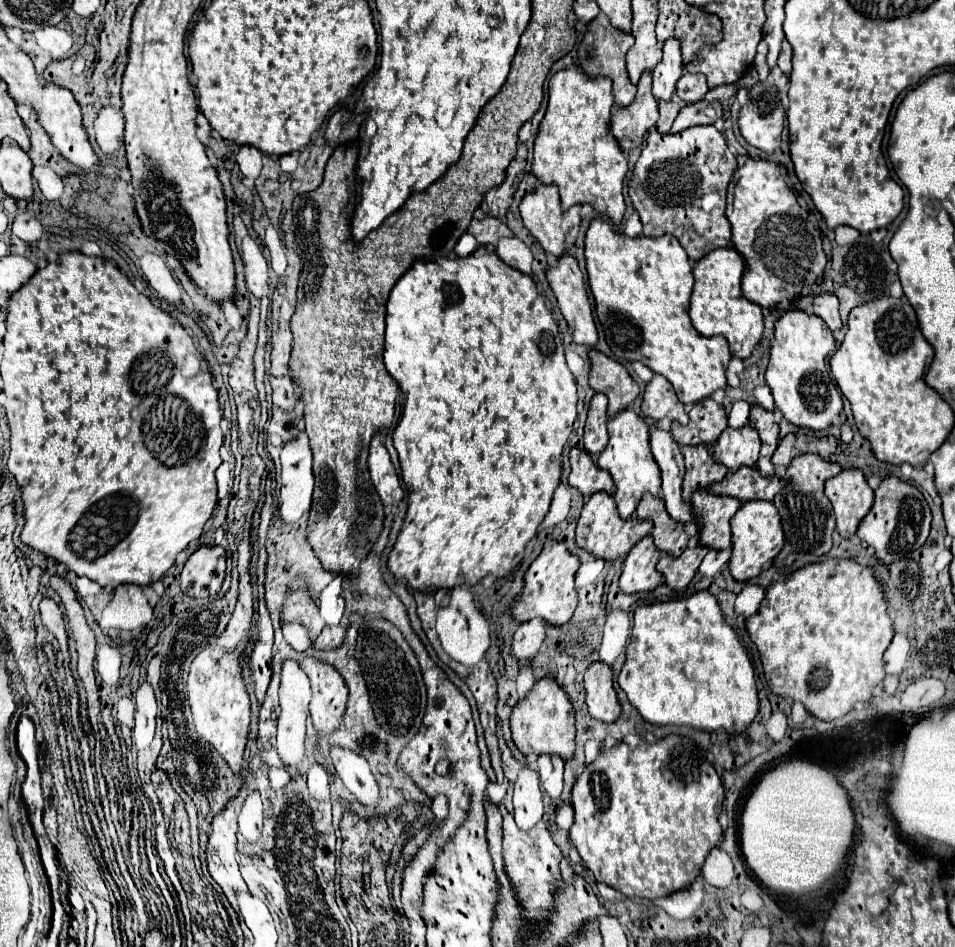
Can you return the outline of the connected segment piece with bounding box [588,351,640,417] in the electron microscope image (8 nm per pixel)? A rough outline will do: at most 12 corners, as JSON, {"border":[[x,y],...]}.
{"border":[[588,351],[590,387],[608,397],[608,415],[640,393],[626,367]]}

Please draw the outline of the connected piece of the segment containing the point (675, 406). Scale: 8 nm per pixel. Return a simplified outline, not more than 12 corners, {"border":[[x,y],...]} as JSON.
{"border":[[654,375],[646,385],[642,413],[688,423],[668,379]]}

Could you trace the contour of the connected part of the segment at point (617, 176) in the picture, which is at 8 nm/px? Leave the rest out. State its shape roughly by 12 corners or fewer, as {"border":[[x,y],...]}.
{"border":[[552,75],[532,173],[620,223],[612,81]]}

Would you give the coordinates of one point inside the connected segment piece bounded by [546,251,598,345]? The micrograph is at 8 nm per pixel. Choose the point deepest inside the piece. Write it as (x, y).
(564, 278)

